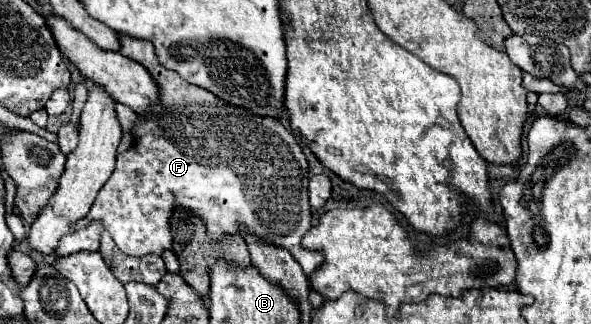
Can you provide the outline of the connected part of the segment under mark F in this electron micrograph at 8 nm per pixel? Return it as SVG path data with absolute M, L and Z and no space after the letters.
M120 35L120 53L138 61L156 77L156 83L160 85L160 101L148 111L142 125L138 125L136 145L116 157L116 169L100 189L90 213L76 221L70 227L70 233L90 223L100 223L112 235L122 253L132 257L148 253L160 255L164 249L172 247L168 223L172 209L186 207L196 211L206 221L210 239L216 241L226 233L240 233L238 225L244 223L248 229L262 235L262 239L286 247L300 263L306 277L310 277L322 265L324 253L302 247L302 237L312 227L312 213L308 203L308 161L294 135L284 129L280 121L274 121L272 117L258 117L254 113L246 113L244 109L236 109L234 105L226 105L224 101L218 101L218 97L190 85L178 73L164 69L148 41Z

